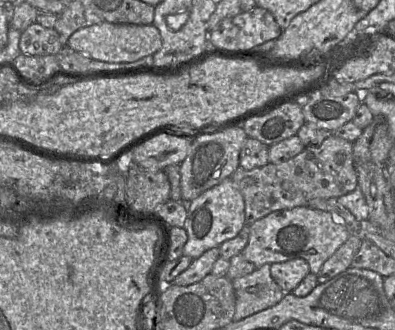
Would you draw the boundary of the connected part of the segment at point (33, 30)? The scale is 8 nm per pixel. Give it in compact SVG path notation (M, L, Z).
M34 22L21 33L19 48L25 55L57 55L63 46L54 28Z

